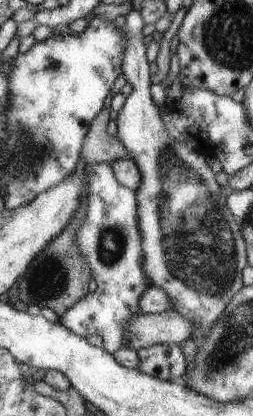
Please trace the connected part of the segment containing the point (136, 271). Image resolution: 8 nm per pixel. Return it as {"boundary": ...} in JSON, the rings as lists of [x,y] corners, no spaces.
{"boundary":[[[105,162],[88,165],[86,175],[86,217],[76,232],[76,246],[94,273],[94,290],[74,308],[63,312],[58,322],[79,337],[101,337],[101,348],[112,354],[124,345],[124,325],[133,314],[139,314],[138,299],[151,283],[142,270],[134,191],[122,186],[116,180],[110,164]]]}

